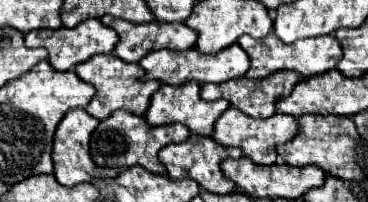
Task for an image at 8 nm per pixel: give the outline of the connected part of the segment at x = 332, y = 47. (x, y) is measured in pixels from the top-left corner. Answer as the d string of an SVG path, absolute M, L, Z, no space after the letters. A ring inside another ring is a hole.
M269 33L267 37L261 37L261 39L253 39L249 35L243 35L243 37L239 37L237 43L247 51L249 59L251 59L251 67L247 71L249 79L263 79L263 77L269 77L277 71L295 71L301 77L321 75L325 71L335 69L337 63L341 61L341 55L343 55L343 49L333 35L321 35L317 39L301 39L291 45L281 43L281 39L277 39L273 33Z

